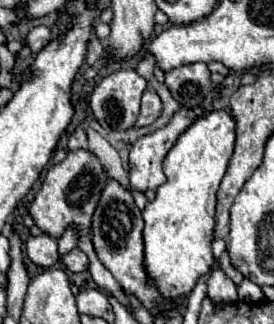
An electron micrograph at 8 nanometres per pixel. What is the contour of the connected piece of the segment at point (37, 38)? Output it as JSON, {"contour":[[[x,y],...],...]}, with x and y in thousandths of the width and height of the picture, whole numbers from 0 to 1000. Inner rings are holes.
{"contour":[[[131,80],[102,99],[102,111],[80,123],[80,136],[102,142],[131,167],[161,148],[161,130],[175,130],[175,117],[190,117],[190,93],[168,80]]]}

